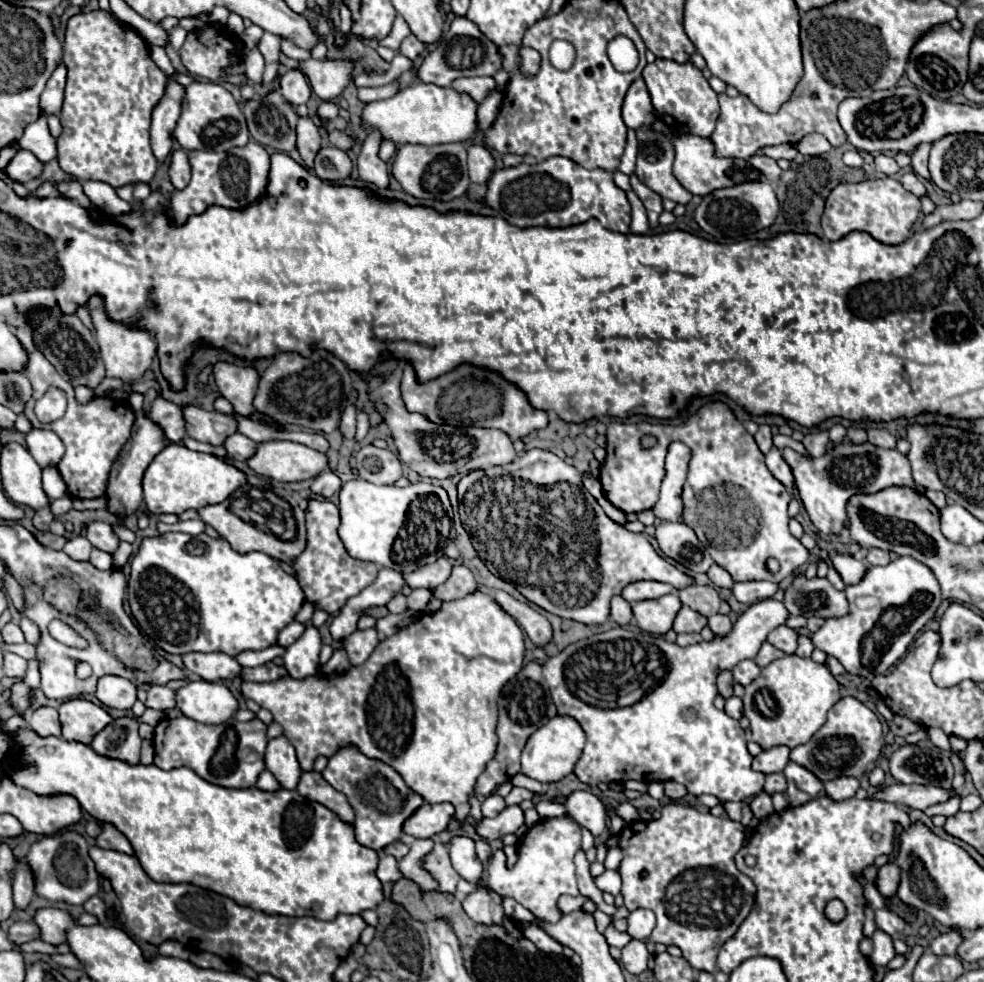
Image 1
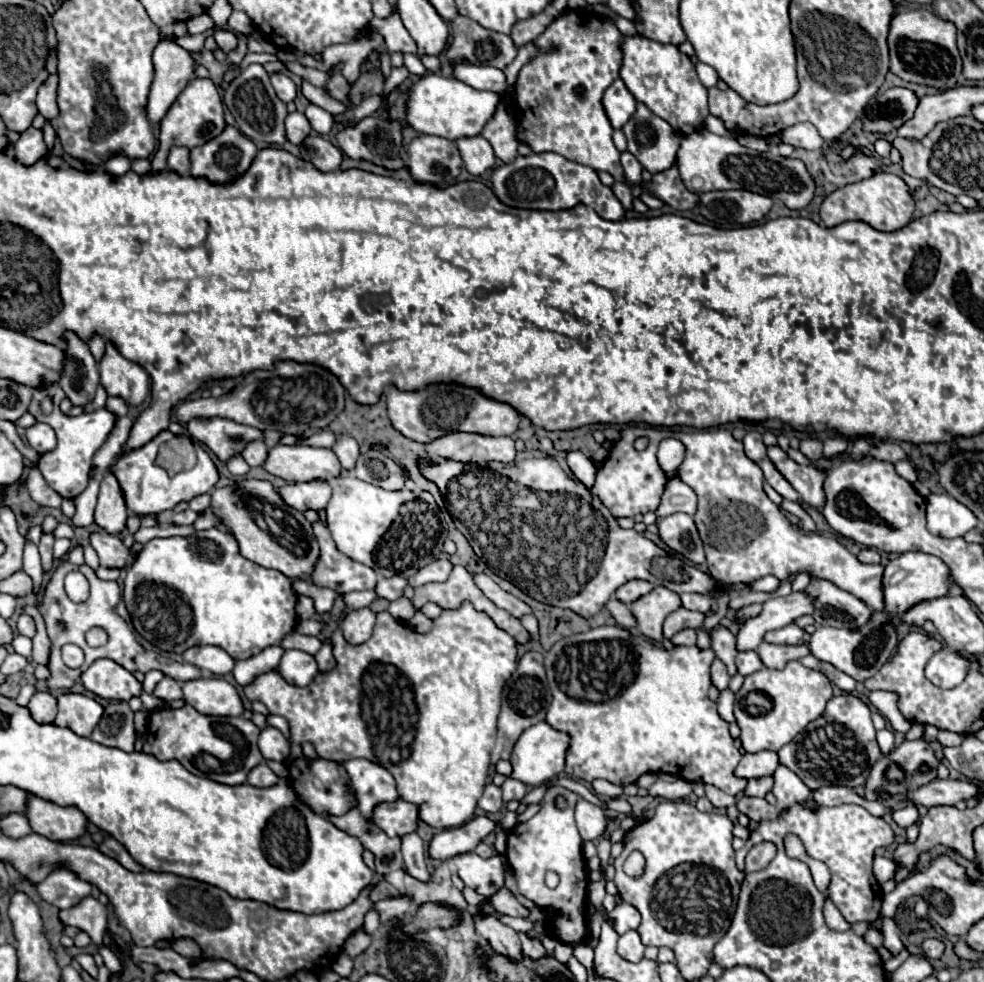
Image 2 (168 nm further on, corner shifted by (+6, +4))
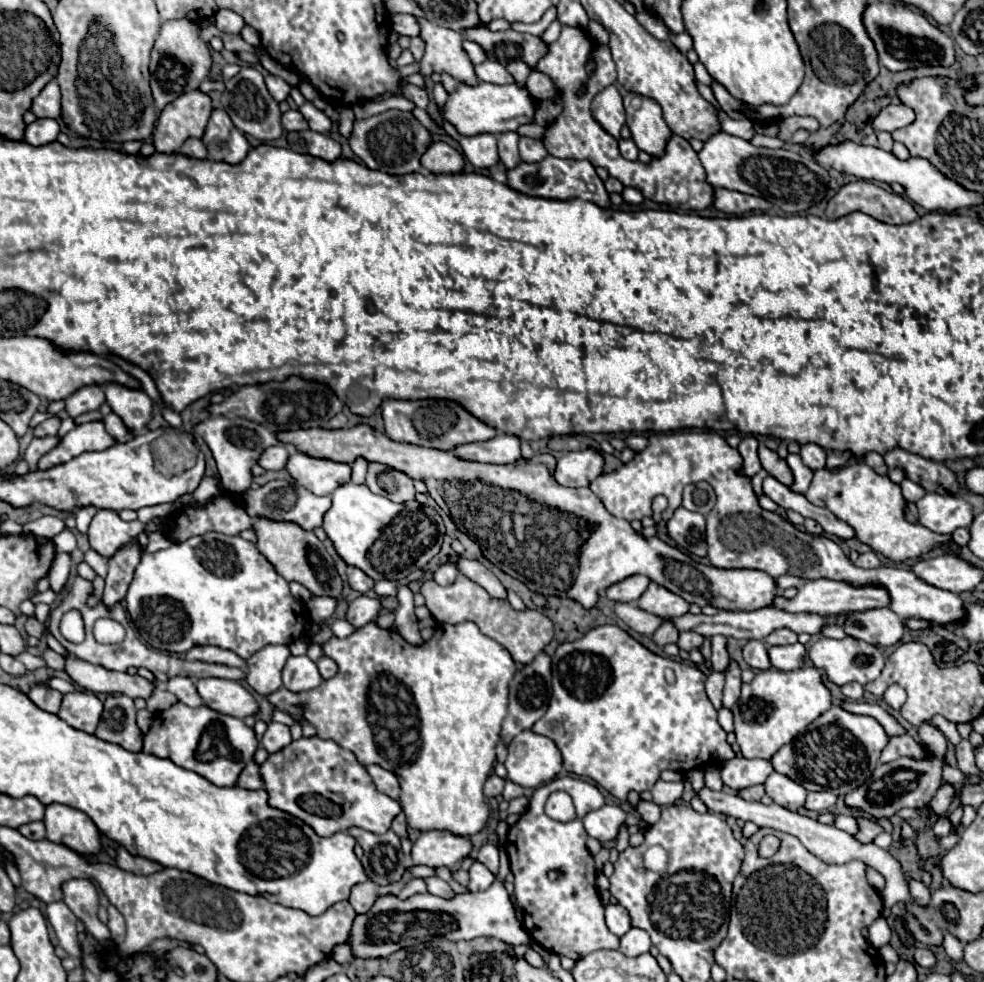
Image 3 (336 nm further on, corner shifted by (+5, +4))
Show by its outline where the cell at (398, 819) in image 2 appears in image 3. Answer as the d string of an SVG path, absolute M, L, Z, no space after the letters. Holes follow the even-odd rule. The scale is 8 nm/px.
M303 736L283 750L269 754L259 766L259 774L263 778L263 788L269 794L269 806L307 822L319 836L331 836L351 826L359 826L373 834L385 834L391 828L391 820L401 812L397 800L387 798L387 794L375 788L367 768L359 764L351 750L319 736ZM301 796L311 796L313 802L309 804L309 810L301 808L297 802Z

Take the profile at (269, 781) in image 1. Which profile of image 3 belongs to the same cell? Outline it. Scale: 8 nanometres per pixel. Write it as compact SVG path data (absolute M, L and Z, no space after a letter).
M249 762L243 772L239 774L239 780L237 780L237 786L239 788L247 788L247 790L257 790L257 788L263 788L263 780L259 776L259 766L255 762Z

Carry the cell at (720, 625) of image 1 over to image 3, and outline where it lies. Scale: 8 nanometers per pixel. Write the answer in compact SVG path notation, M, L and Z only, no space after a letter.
M731 662L727 676L725 676L725 690L723 690L723 708L733 708L733 704L739 700L741 692L741 670L735 662Z

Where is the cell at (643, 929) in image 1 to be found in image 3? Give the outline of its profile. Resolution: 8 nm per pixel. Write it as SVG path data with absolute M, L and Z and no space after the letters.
M609 904L605 910L605 924L615 936L623 936L631 928L631 918L621 904Z

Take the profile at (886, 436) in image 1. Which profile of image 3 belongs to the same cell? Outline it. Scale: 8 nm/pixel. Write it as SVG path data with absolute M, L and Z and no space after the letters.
M891 450L885 456L885 462L889 468L903 468L905 476L913 480L915 484L923 486L925 492L937 492L937 494L961 494L961 484L957 482L957 476L953 470L949 470L941 462L925 460L917 454L911 454L907 450Z

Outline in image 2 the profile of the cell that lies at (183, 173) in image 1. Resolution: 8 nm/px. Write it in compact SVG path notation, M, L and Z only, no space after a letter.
M172 146L168 154L168 170L180 176L188 176L190 172L190 150L182 146Z

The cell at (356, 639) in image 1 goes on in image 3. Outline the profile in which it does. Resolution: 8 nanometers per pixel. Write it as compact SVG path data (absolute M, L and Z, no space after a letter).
M363 594L363 596L355 598L355 600L349 604L347 620L349 620L355 628L359 628L359 626L365 626L365 624L369 624L371 620L375 620L377 614L379 614L379 610L381 610L379 598L377 598L377 596L367 596L367 594Z

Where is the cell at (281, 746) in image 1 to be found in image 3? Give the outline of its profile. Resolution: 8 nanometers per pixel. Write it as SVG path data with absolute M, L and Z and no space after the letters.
M271 722L267 726L267 732L261 740L261 746L267 750L267 752L277 752L281 750L283 746L287 746L291 742L291 732L289 732L289 726L285 724L279 724L279 722Z

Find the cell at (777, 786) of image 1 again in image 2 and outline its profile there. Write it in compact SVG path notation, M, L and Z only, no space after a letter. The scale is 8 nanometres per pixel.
M762 776L762 778L752 778L748 780L748 786L744 790L746 796L758 796L758 798L764 798L774 786L774 778L772 776Z

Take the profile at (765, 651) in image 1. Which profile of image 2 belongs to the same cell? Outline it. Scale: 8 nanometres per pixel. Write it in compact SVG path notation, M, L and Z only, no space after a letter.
M762 642L756 652L766 668L784 668L786 662L798 660L802 656L811 654L810 648L806 644L802 644L802 646L776 646L776 644L768 644L768 642Z

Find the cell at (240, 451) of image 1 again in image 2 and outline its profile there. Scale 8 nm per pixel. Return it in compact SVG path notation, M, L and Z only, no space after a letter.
M258 440L258 442L248 442L240 456L248 462L248 466L262 466L266 454L268 454L268 446L262 440Z

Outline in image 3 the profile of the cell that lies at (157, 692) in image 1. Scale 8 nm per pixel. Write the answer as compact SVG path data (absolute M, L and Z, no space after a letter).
M175 676L167 682L167 690L173 692L179 702L187 706L203 706L203 700L199 698L199 692L195 690L195 680L187 676Z

